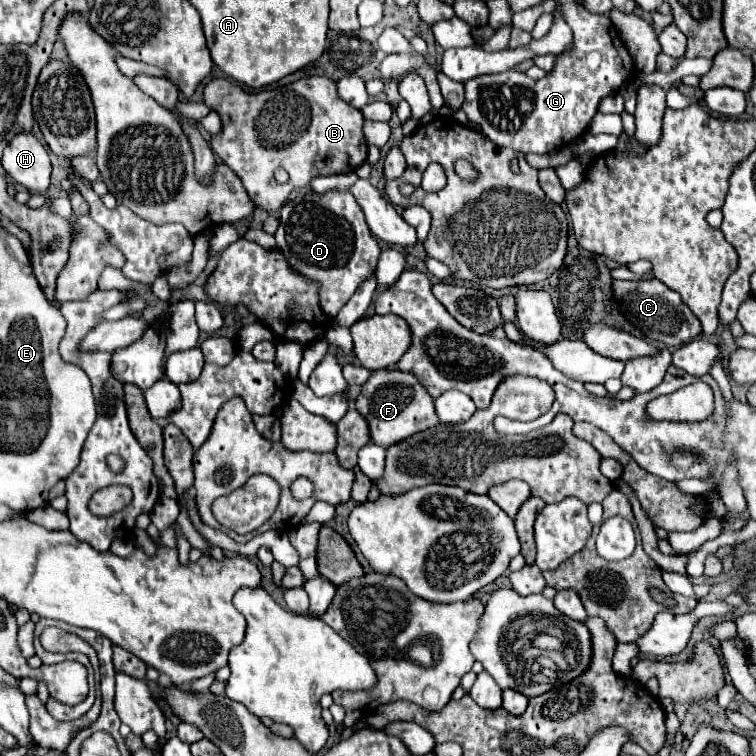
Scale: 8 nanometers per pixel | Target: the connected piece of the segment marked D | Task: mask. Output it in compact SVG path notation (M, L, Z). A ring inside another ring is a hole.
M300 188L290 194L290 200L282 206L280 226L276 230L276 246L288 260L288 264L308 278L310 282L320 284L320 306L328 318L336 318L338 310L346 304L346 300L356 292L356 288L376 270L376 262L380 256L378 240L368 230L364 220L364 212L358 202L346 190L328 190L324 194L316 194L310 188Z

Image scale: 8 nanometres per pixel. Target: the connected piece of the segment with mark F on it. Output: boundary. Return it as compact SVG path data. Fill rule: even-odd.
M376 370L362 386L356 398L356 410L368 420L372 440L384 448L400 438L408 438L416 432L436 426L440 420L434 412L434 400L428 390L412 372L402 370Z

